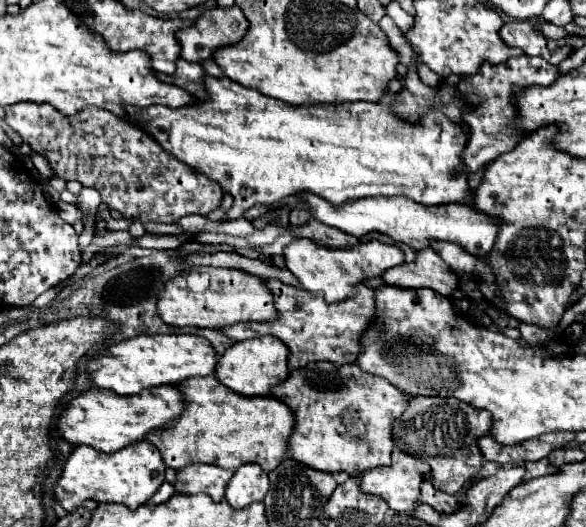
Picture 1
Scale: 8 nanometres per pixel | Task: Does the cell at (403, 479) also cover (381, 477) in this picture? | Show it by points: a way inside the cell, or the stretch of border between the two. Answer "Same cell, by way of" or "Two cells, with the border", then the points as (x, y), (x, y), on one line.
Same cell, by way of (390, 483)

